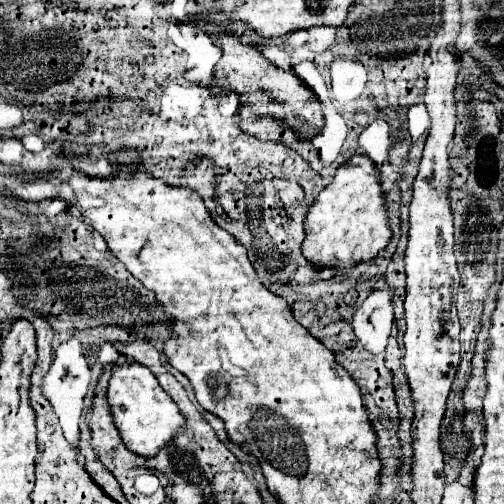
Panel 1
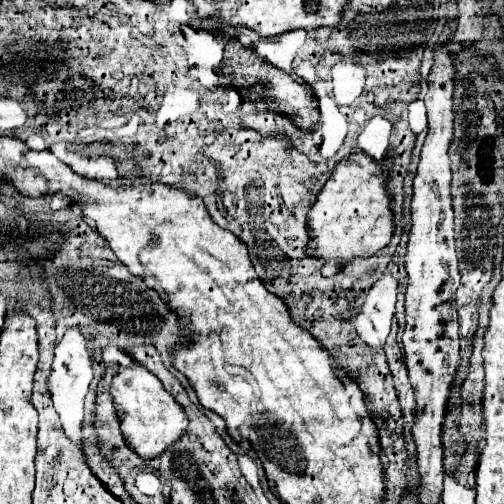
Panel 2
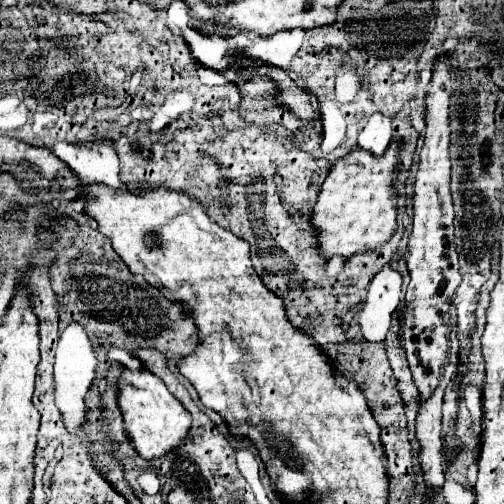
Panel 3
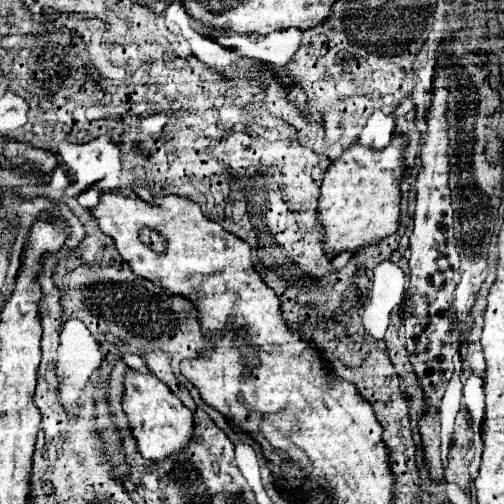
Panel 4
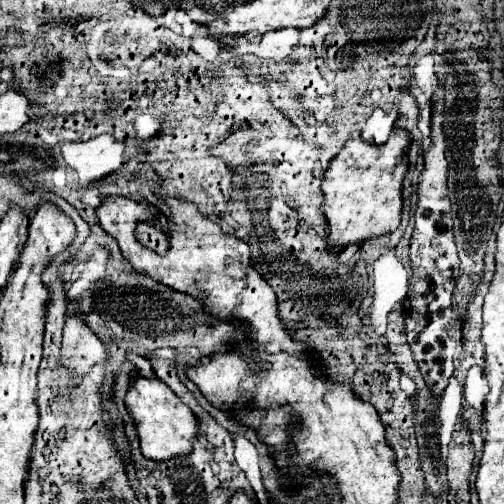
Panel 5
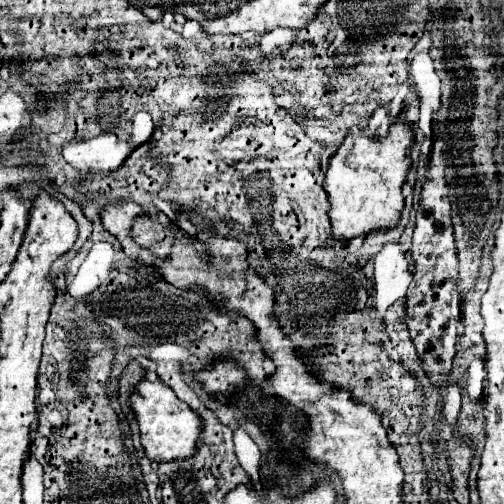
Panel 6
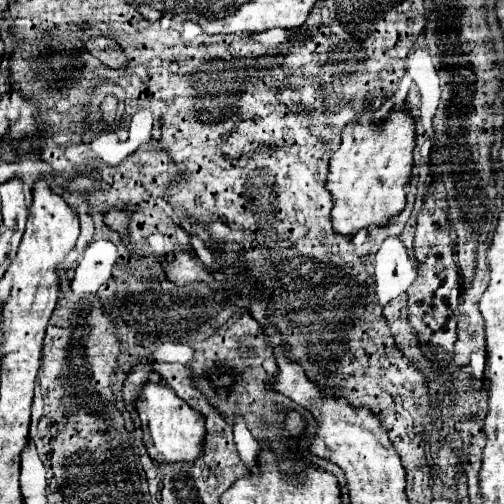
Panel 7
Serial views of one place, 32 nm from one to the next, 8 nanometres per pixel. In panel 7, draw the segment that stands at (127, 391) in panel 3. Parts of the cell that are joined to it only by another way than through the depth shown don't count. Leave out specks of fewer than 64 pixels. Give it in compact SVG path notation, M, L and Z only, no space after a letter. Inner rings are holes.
M144 382L140 394L134 400L134 408L140 416L142 424L142 442L148 450L148 456L156 462L192 462L200 456L202 438L204 438L204 418L200 412L190 408L184 400L180 400L170 386L162 386L156 382Z

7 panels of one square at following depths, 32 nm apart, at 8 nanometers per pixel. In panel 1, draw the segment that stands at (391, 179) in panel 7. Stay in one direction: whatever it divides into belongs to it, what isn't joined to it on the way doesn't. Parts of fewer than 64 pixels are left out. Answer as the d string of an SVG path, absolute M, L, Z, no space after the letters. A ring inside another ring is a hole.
M354 156L348 164L340 166L332 184L312 204L312 218L304 222L306 238L302 242L302 254L306 260L322 268L334 268L336 274L346 274L344 270L376 258L390 242L388 216L380 192L378 168L368 156Z

